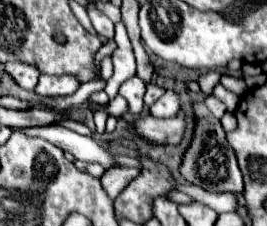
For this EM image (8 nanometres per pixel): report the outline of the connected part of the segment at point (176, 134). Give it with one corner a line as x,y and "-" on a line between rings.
180,111
176,117
170,117
170,119
158,119
158,117
146,115
134,123
134,131
144,139
148,139
150,143
176,145
184,137
186,115
184,111

